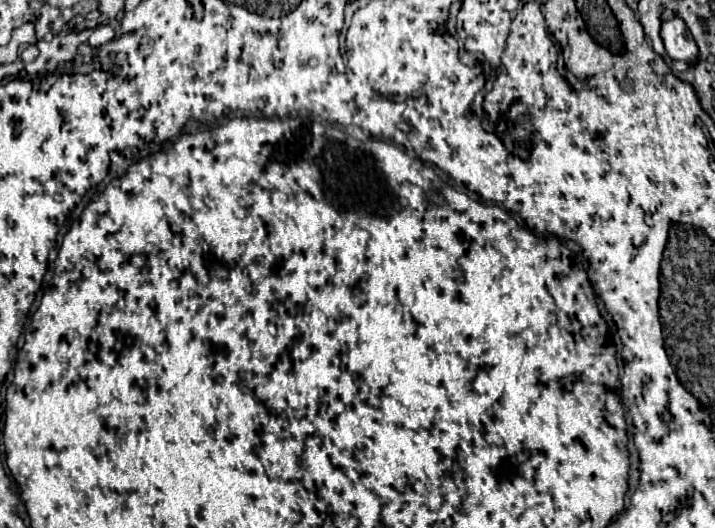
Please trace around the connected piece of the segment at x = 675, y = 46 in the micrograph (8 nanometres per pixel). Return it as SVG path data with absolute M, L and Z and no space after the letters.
M674 16L672 20L662 22L662 40L672 60L686 62L688 66L698 64L698 46L694 44L694 36L690 36L682 18Z

